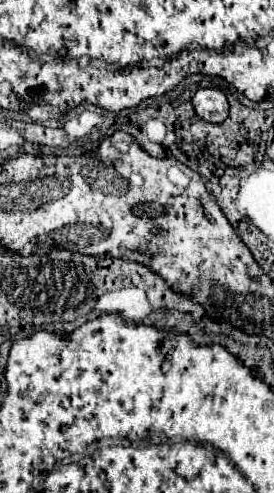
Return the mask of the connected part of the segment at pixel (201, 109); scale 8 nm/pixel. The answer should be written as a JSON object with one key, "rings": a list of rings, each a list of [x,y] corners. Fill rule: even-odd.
{"rings":[[[197,89],[193,97],[195,113],[211,123],[223,123],[229,115],[229,101],[219,89]]]}

